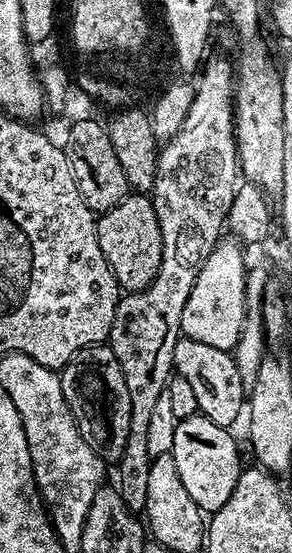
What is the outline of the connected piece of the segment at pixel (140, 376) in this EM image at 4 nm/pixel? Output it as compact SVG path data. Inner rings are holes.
M221 53L215 54L214 57L206 56L197 79L193 102L179 131L164 142L157 155L157 170L151 190L151 200L161 232L161 266L146 289L130 292L117 302L115 319L107 342L115 351L115 359L119 359L119 367L127 383L127 395L131 395L131 427L127 435L127 447L123 447L123 455L115 462L115 469L118 481L116 484L123 495L123 503L127 503L129 510L135 514L140 514L147 503L147 478L151 476L153 462L147 451L147 426L155 403L159 400L159 395L165 393L165 385L174 372L173 356L177 338L182 336L183 307L187 307L187 299L191 295L191 287L195 287L199 271L205 266L211 251L226 232L231 199L235 199L239 184L235 136L234 62L230 58L228 61Z

